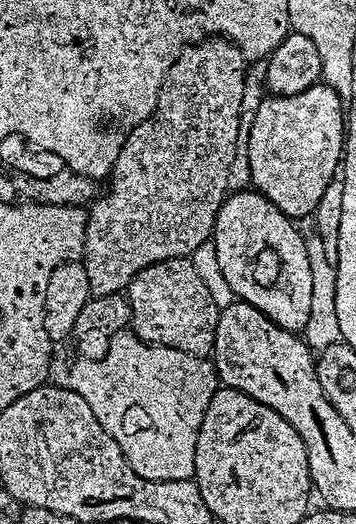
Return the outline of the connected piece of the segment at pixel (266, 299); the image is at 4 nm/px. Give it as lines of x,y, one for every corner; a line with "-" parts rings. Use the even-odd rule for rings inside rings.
232,191
223,201
217,214
213,245
215,244
214,263
219,269
222,283
227,283
244,304
252,304
261,310
275,324
299,334
306,329
313,310
313,263
312,253
307,253
307,244
301,233
295,229
296,221
287,216
262,193

